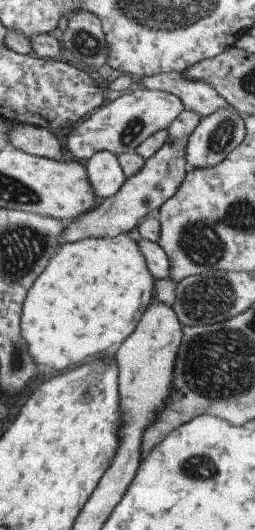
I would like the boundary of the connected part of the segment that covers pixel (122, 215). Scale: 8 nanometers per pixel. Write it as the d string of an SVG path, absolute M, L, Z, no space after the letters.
M183 109L164 129L166 139L153 156L144 160L140 171L127 177L111 196L100 201L90 212L70 223L65 223L60 243L75 242L90 236L109 238L118 234L132 234L132 227L140 219L155 213L164 201L174 195L186 172L191 169L185 161L185 147L188 136L199 121L196 112Z

